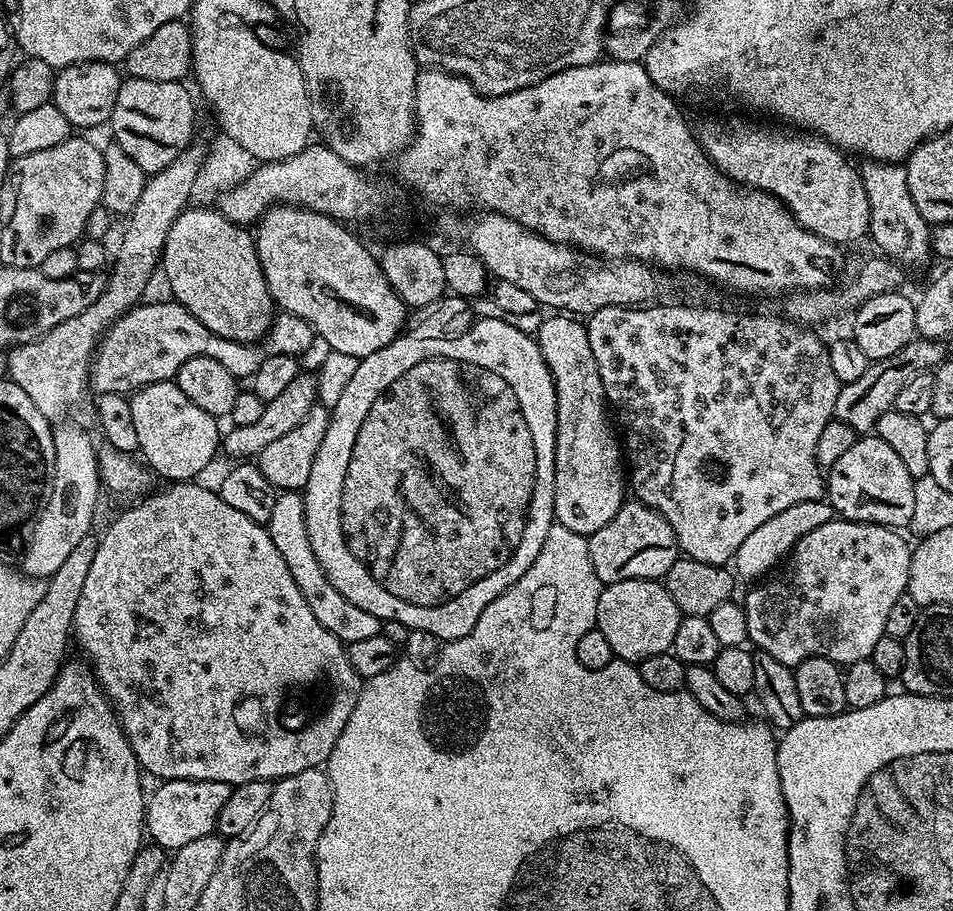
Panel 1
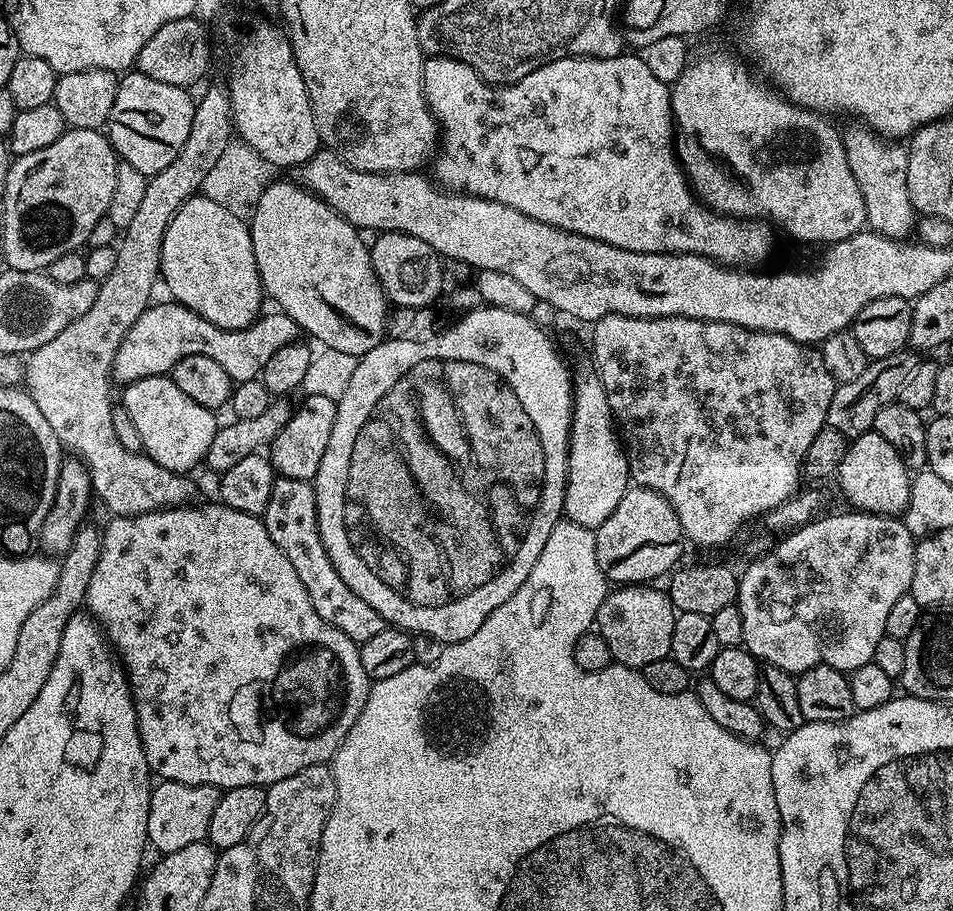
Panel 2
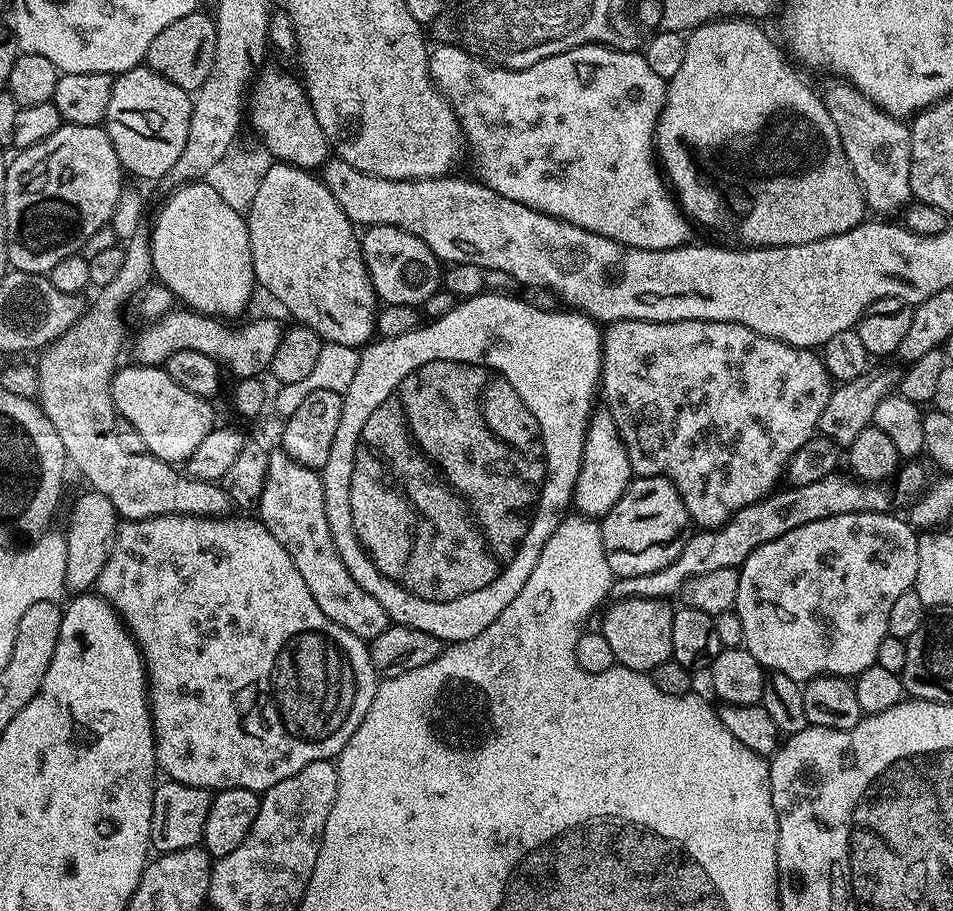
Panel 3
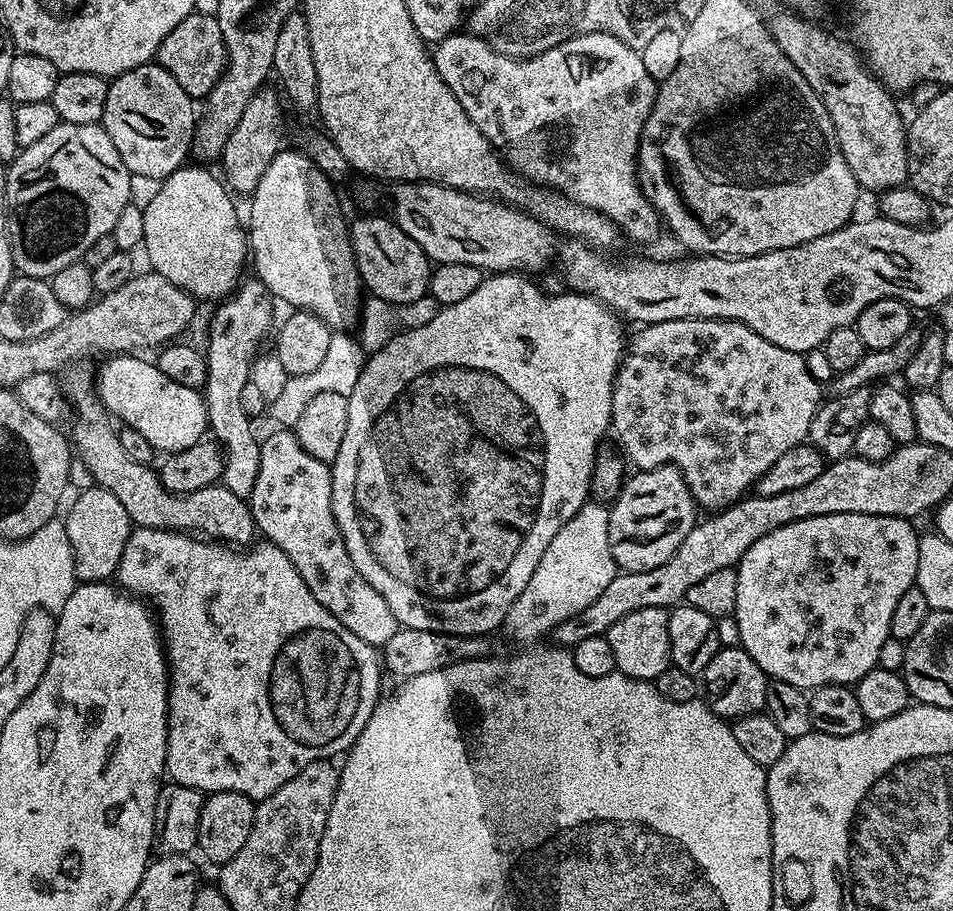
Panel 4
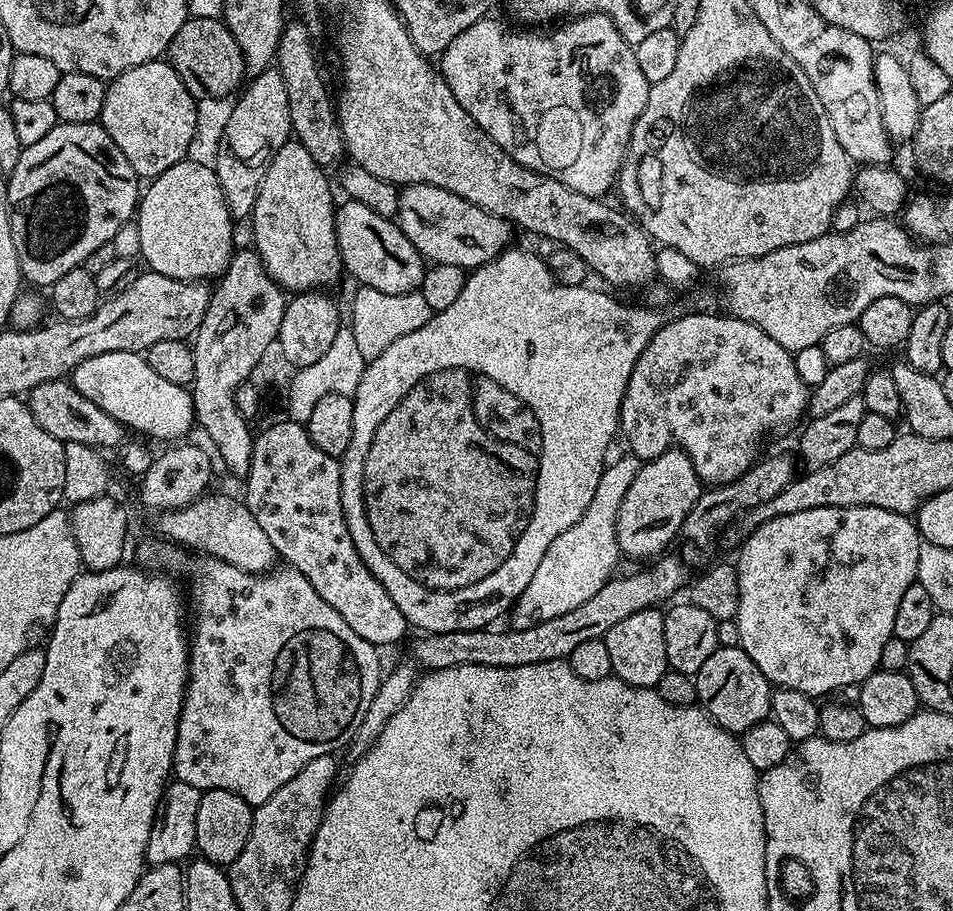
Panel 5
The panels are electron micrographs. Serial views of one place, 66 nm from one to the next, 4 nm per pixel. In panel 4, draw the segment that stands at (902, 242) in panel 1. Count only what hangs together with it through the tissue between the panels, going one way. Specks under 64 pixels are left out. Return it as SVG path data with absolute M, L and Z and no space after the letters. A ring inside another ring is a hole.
M779 10L766 23L772 29L772 36L778 42L782 54L798 66L798 74L810 82L810 90L818 94L822 106L826 106L826 114L830 114L830 122L834 122L834 134L838 138L838 146L842 150L842 158L846 158L846 166L860 183L861 189L868 188L873 194L879 194L886 188L898 188L908 184L908 134L906 120L900 117L896 109L893 93L885 88L870 71L861 53L851 43L839 40L828 32L823 32L819 23L797 16L789 10Z

